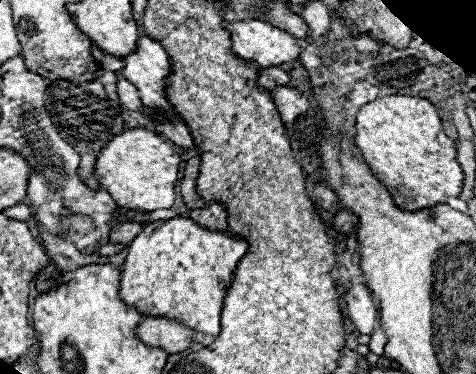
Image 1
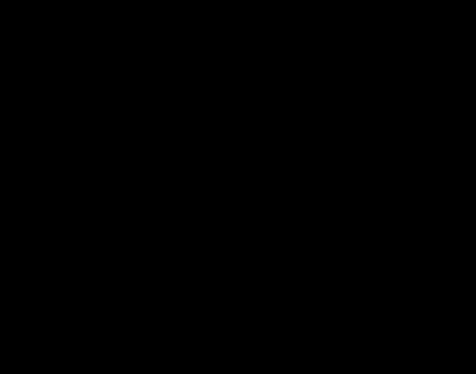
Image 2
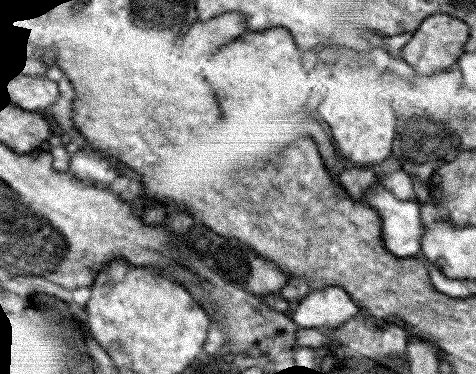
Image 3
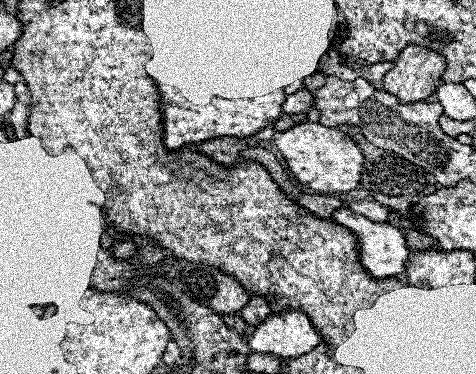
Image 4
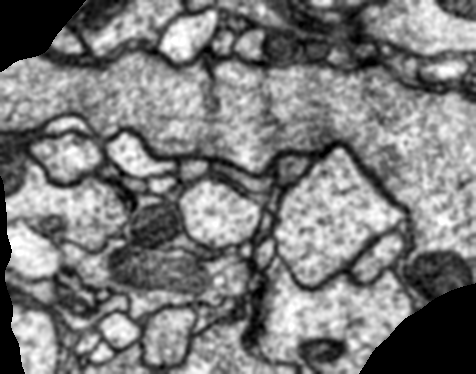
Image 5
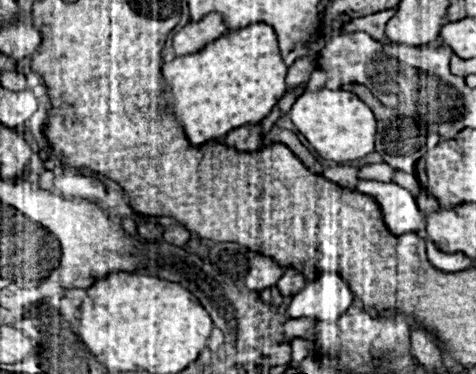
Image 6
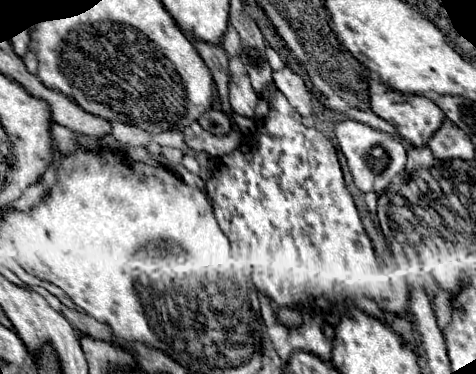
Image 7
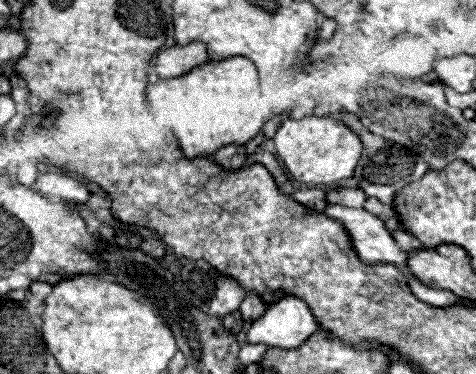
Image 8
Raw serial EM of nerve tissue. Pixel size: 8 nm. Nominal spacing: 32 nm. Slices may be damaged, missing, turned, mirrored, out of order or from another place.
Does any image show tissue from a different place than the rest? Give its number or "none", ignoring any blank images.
7

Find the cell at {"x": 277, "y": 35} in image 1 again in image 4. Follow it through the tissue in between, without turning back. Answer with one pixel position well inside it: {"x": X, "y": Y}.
{"x": 289, "y": 335}

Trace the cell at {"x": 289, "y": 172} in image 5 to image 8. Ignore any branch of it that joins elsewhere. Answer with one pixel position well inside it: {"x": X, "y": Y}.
{"x": 233, "y": 157}

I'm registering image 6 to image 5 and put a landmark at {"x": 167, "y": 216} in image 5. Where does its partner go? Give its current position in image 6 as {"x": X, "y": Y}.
{"x": 388, "y": 140}

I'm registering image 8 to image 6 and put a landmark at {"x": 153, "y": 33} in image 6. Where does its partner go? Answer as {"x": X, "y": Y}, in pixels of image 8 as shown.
{"x": 139, "y": 50}

